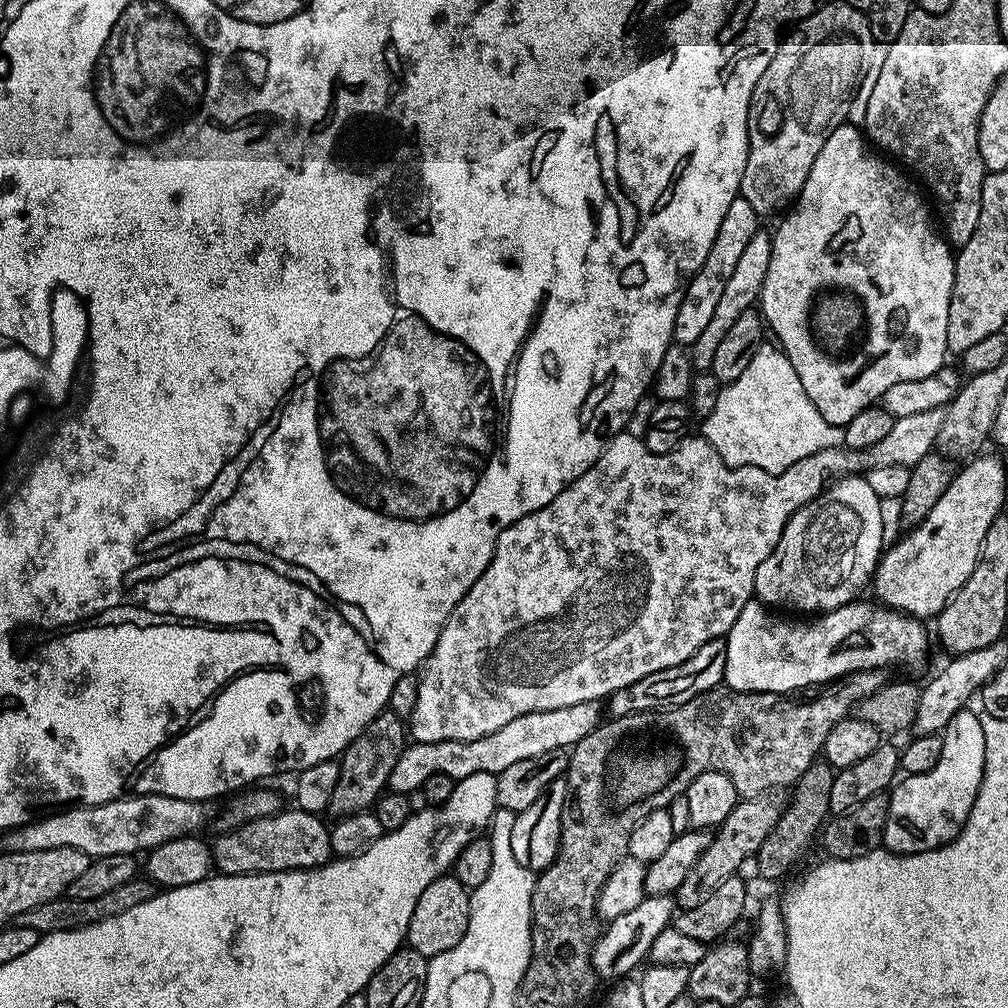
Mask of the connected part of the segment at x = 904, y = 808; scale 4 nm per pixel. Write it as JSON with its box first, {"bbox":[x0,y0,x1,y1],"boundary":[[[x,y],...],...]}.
{"bbox":[883,710,986,856],"boundary":[[[971,710],[954,714],[942,735],[942,758],[922,774],[905,775],[904,781],[901,779],[891,789],[884,827],[883,847],[887,851],[909,856],[940,848],[951,842],[964,829],[966,818],[970,818],[986,762],[986,738],[982,738],[980,716]]]}

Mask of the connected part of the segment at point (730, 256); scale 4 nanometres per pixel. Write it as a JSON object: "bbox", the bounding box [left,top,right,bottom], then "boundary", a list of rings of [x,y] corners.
{"bbox":[672,195,761,346],"boundary":[[[738,195],[734,198],[734,202],[730,202],[726,215],[722,218],[722,226],[718,226],[714,246],[710,246],[710,254],[706,254],[706,262],[702,262],[700,269],[684,287],[684,297],[678,306],[678,314],[674,318],[672,331],[673,341],[677,345],[690,346],[698,342],[698,337],[705,332],[710,317],[714,315],[714,309],[718,307],[718,301],[722,299],[726,282],[733,276],[740,255],[746,250],[750,238],[754,238],[761,224],[761,217],[756,215],[754,206],[750,206],[750,202],[746,202],[744,196]]]}

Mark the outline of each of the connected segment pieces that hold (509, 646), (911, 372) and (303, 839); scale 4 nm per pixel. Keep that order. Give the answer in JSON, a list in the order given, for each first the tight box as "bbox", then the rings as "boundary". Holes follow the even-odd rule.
[{"bbox":[406,408,944,744],"boundary":[[[944,408],[925,410],[922,414],[909,414],[907,418],[896,418],[894,426],[890,426],[890,434],[886,434],[886,438],[881,438],[879,442],[874,442],[874,446],[858,449],[841,446],[818,450],[818,454],[810,454],[810,458],[802,458],[802,462],[794,462],[794,466],[777,473],[754,466],[726,466],[714,446],[710,446],[707,440],[696,434],[689,435],[672,452],[654,454],[645,446],[641,437],[632,436],[627,430],[618,433],[614,439],[605,443],[604,453],[592,463],[590,470],[586,470],[586,474],[579,476],[569,488],[561,490],[554,502],[529,516],[523,516],[521,520],[502,530],[490,566],[486,566],[478,582],[470,586],[462,602],[454,606],[450,618],[442,626],[434,650],[419,669],[418,702],[414,702],[414,710],[406,724],[411,739],[418,744],[477,740],[486,734],[494,734],[494,730],[502,730],[506,722],[514,722],[514,718],[522,718],[522,714],[558,710],[562,706],[578,706],[591,700],[600,702],[611,697],[612,693],[638,682],[638,678],[646,678],[646,674],[654,674],[658,670],[666,670],[670,666],[686,662],[686,658],[693,656],[704,645],[705,640],[714,640],[728,633],[730,626],[736,621],[741,601],[753,599],[752,587],[758,574],[758,566],[762,566],[762,562],[770,558],[774,546],[778,546],[778,538],[782,538],[782,530],[787,526],[788,519],[798,509],[822,495],[825,488],[841,476],[859,476],[878,466],[911,468],[936,448],[936,439],[944,421]],[[679,608],[700,608],[701,614],[712,620],[712,625],[701,636],[664,636],[675,630],[676,611]]]},{"bbox":[758,122,956,426],"boundary":[[[845,122],[842,126],[838,126],[838,130],[834,130],[834,134],[826,138],[822,150],[818,150],[818,158],[814,158],[814,166],[810,166],[810,174],[799,196],[796,197],[787,215],[783,217],[785,220],[772,232],[770,270],[766,270],[766,278],[762,282],[758,301],[758,311],[764,317],[767,331],[777,336],[775,339],[779,347],[786,354],[786,358],[790,358],[790,366],[794,366],[802,382],[802,390],[806,390],[810,402],[814,402],[818,414],[822,414],[826,422],[841,426],[848,424],[850,418],[854,418],[854,414],[873,407],[884,397],[886,390],[890,390],[890,386],[898,386],[898,382],[930,378],[930,374],[934,374],[936,369],[945,367],[944,356],[949,355],[946,322],[950,318],[950,298],[954,290],[956,269],[954,249],[938,231],[934,220],[932,225],[932,220],[928,217],[928,208],[924,205],[923,198],[916,193],[917,185],[891,159],[875,151],[868,152],[869,141],[857,125],[856,128],[852,122]]]},{"bbox":[212,806,333,876],"boundary":[[[289,806],[266,818],[251,820],[238,828],[221,831],[216,841],[212,840],[212,863],[217,873],[226,876],[238,876],[253,872],[295,872],[301,868],[320,868],[333,859],[330,846],[330,828],[323,824],[321,817],[315,812],[304,812],[302,809]]]}]

